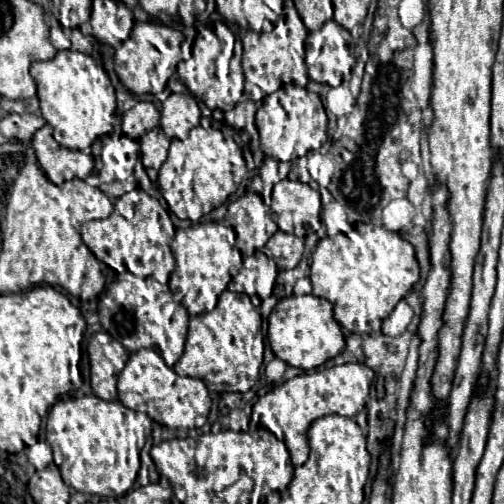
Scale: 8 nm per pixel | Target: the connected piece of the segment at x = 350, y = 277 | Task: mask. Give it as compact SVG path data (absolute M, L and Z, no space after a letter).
M375 225L371 249L357 249L343 233L319 241L311 261L313 295L335 305L335 319L351 333L379 333L381 323L405 293L419 281L419 263L415 249L397 233Z

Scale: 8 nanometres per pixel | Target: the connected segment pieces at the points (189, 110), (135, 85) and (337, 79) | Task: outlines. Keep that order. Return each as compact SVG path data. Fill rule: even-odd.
M171 93L161 107L161 129L169 139L187 139L189 131L199 125L199 119L197 101L187 93Z
M147 22L135 23L131 29L129 39L117 49L115 53L115 73L119 75L121 83L135 95L141 93L161 93L169 81L169 77L175 73L177 63L191 57L191 49L181 49L183 33L177 29L171 29L163 23Z
M327 21L321 29L309 33L307 41L305 41L305 63L309 67L309 78L317 83L325 83L331 87L337 87L345 79L350 78L351 69L355 65L355 55L353 55L353 37L349 35L347 29L343 29L339 23L335 21Z

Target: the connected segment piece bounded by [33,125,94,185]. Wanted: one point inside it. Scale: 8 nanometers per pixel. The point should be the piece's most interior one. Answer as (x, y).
(60, 164)

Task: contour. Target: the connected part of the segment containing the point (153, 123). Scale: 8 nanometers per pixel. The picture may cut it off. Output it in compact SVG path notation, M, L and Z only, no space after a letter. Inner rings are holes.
M139 101L123 115L123 131L131 139L139 139L143 133L159 125L159 111L149 101Z

